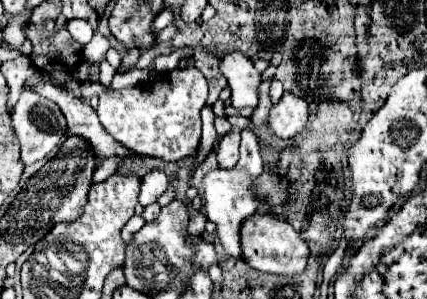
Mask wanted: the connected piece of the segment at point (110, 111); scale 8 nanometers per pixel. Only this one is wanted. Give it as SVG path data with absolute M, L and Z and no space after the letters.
M185 67L185 69L175 69L169 75L159 75L155 79L149 79L145 85L135 85L135 87L125 87L119 91L109 91L99 95L99 121L101 125L113 133L121 145L133 149L137 155L149 155L149 157L159 157L163 161L179 161L183 157L189 157L191 153L197 151L199 139L201 139L201 119L199 113L207 103L207 81L203 73L195 67Z

